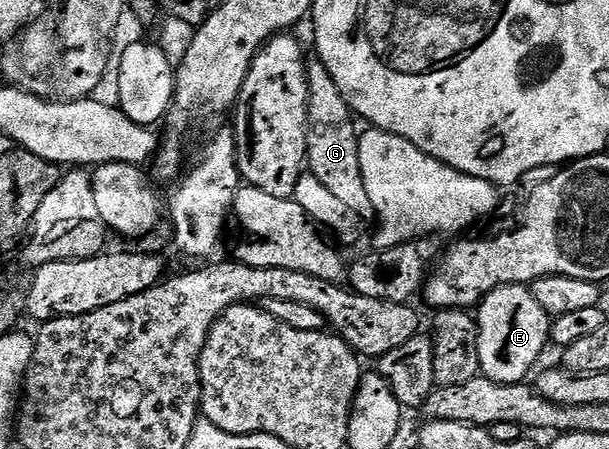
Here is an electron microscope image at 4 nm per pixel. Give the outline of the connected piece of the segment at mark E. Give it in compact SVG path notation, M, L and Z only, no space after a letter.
M511 284L494 290L480 301L475 318L480 375L499 384L525 383L533 375L544 347L549 347L552 335L552 320L534 302L531 287Z

